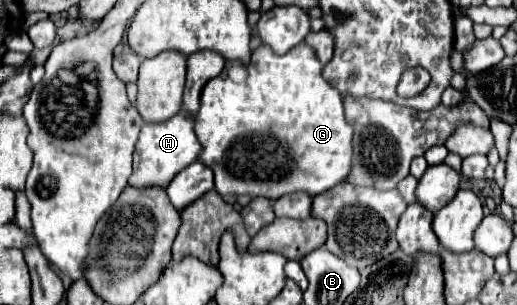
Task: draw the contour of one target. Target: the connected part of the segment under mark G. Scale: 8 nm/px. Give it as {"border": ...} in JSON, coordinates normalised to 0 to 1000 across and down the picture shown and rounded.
{"border":[[[582,141],[574,154],[567,154],[563,167],[555,167],[551,180],[532,180],[516,148],[501,148],[489,180],[485,180],[485,207],[482,213],[470,213],[464,200],[441,200],[435,223],[427,236],[424,252],[412,252],[389,298],[389,357],[381,370],[381,390],[377,390],[377,436],[381,436],[381,456],[389,462],[389,515],[385,528],[393,541],[400,541],[412,567],[416,567],[416,620],[424,639],[482,639],[482,646],[516,646],[524,659],[536,659],[540,646],[555,639],[555,633],[571,633],[571,626],[586,626],[586,633],[598,633],[602,646],[648,613],[652,600],[667,593],[667,580],[675,574],[679,561],[679,456],[683,456],[683,423],[679,410],[671,403],[667,377],[663,377],[663,318],[660,305],[652,305],[652,292],[644,292],[621,246],[621,226],[625,213],[617,207],[609,167]]]}

